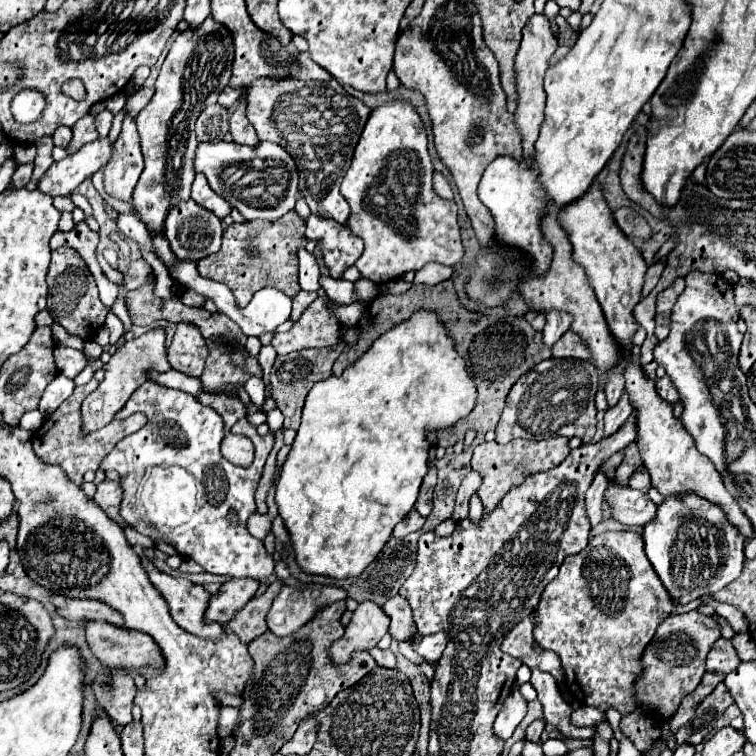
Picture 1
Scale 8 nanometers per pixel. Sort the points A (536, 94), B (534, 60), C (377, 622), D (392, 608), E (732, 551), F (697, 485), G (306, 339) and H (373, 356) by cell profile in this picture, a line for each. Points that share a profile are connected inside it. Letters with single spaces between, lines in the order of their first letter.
A B
C
D
E
F
G
H

